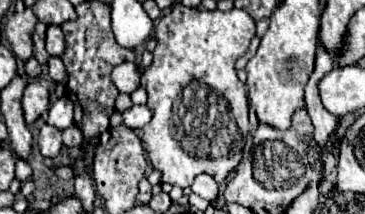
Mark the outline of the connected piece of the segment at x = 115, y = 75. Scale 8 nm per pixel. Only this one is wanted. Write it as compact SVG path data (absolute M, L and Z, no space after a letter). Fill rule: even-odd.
M122 62L112 70L112 82L118 92L132 94L140 86L140 68L134 62Z

